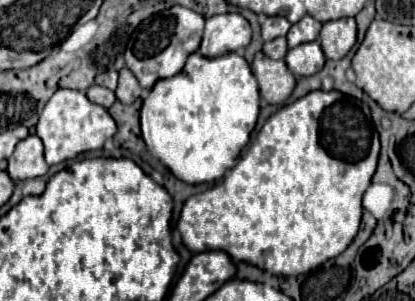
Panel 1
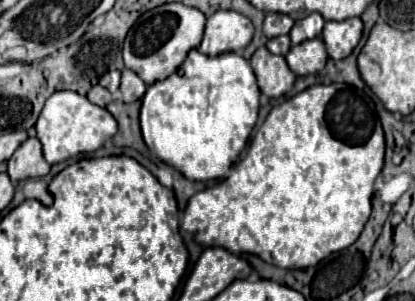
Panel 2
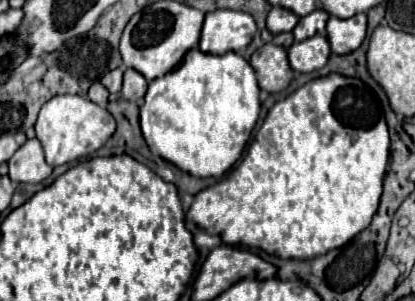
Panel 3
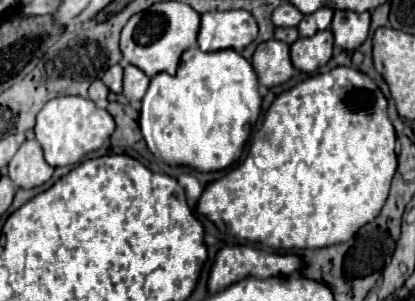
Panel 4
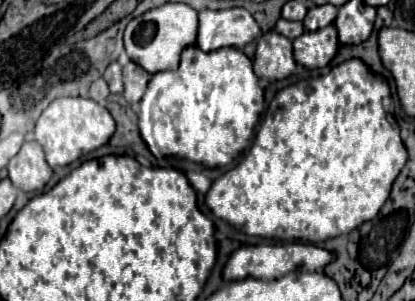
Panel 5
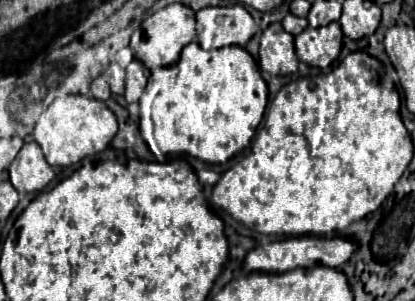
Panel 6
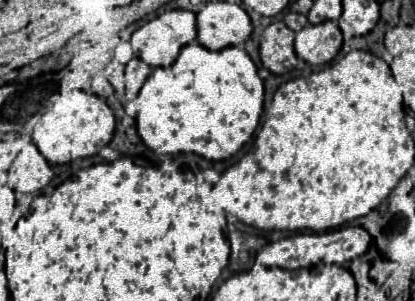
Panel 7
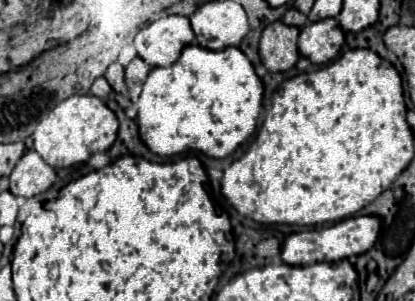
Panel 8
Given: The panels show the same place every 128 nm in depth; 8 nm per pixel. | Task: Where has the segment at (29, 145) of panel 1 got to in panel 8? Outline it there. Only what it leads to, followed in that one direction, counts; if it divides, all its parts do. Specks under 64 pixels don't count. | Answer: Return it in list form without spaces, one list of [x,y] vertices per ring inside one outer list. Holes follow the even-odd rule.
[[[30,148],[10,174],[10,192],[14,196],[32,198],[46,192],[54,184],[54,178],[56,172],[48,164],[44,164],[34,148]]]

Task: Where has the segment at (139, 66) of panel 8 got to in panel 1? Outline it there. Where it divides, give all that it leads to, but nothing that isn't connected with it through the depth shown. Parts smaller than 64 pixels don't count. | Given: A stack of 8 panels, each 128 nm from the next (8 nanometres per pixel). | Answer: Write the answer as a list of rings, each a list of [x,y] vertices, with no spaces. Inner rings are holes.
[[[122,68],[118,88],[116,88],[116,98],[122,104],[132,104],[136,98],[140,98],[140,94],[142,94],[142,86],[138,84],[136,76],[128,68]]]

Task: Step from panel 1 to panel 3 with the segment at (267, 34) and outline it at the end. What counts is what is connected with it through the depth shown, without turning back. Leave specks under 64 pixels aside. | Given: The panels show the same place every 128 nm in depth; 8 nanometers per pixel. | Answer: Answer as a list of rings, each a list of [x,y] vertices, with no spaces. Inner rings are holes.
[[[274,6],[268,14],[268,20],[266,20],[266,26],[272,34],[290,32],[290,30],[294,30],[296,24],[298,24],[298,16],[282,6]]]

